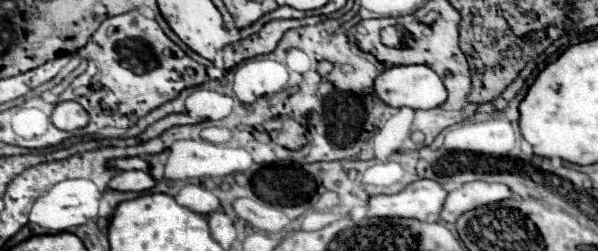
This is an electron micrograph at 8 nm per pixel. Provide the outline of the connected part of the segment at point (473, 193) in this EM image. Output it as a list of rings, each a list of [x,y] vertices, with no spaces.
[[[491,182],[463,184],[461,188],[449,192],[449,198],[441,210],[441,220],[455,222],[467,210],[493,204],[493,202],[501,202],[509,196],[511,196],[511,190],[505,184],[491,184]]]

